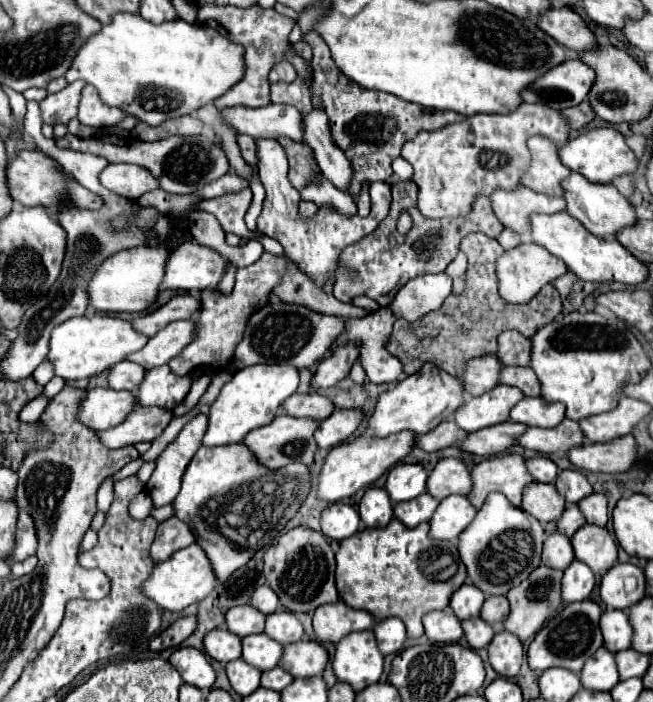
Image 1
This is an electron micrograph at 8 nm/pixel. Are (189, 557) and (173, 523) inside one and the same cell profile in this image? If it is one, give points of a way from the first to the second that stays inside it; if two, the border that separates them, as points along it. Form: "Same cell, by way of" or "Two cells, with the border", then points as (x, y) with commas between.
Two cells, with the border (156, 564), (166, 561), (173, 553), (175, 553), (175, 551), (180, 551), (181, 549), (184, 549), (185, 547), (192, 545), (194, 542)

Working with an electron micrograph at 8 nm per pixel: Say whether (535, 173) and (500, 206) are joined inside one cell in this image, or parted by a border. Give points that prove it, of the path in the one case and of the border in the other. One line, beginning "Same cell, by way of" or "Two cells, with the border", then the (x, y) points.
Two cells, with the border (520, 184), (525, 185), (525, 187), (533, 188), (533, 191), (538, 191), (539, 193), (546, 193), (547, 195), (552, 196), (562, 196)

